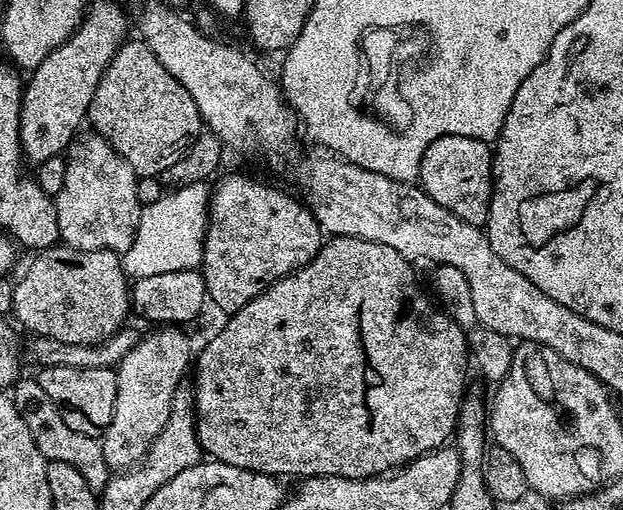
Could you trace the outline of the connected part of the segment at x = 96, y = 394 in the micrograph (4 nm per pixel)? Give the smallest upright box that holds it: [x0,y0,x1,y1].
[37,366,116,438]

